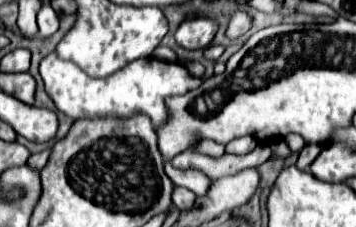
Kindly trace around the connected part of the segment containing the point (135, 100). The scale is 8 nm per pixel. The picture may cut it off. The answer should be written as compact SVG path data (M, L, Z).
M53 51L41 61L39 71L45 81L45 91L53 99L55 107L73 121L97 117L129 119L133 115L149 115L155 131L169 121L165 99L173 95L185 95L203 83L203 79L189 75L189 71L181 63L169 63L151 57L131 61L129 65L107 77L89 77L85 75L85 71L81 71L81 67L71 61L59 59L59 55Z

